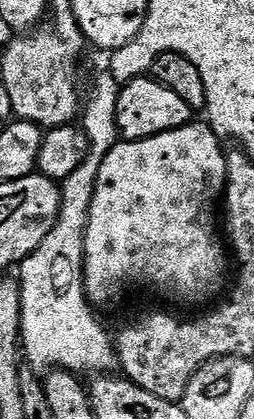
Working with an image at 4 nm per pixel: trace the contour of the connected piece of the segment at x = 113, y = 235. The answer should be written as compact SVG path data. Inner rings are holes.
M197 123L151 138L118 142L103 158L85 227L83 283L94 305L111 303L129 287L150 288L189 304L197 304L220 290L225 280L227 244L219 231L219 212L213 209L213 203L222 199L225 190L227 152L221 149L223 141L208 123Z

